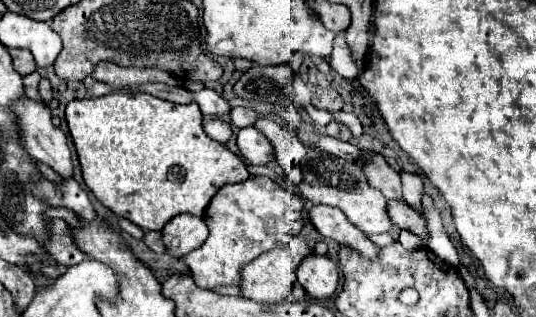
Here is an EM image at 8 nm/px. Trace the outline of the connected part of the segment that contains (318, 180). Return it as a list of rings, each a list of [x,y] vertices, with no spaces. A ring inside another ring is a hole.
[[[309,149],[307,155],[303,157],[303,163],[299,163],[299,165],[303,171],[303,181],[299,185],[303,199],[309,199],[311,203],[323,203],[323,205],[341,209],[347,215],[347,219],[367,235],[383,233],[391,227],[391,219],[385,211],[385,205],[387,205],[385,197],[379,191],[369,187],[363,171],[355,163],[347,163],[347,161],[343,161],[335,155],[327,155],[325,151],[319,151],[319,149]]]

